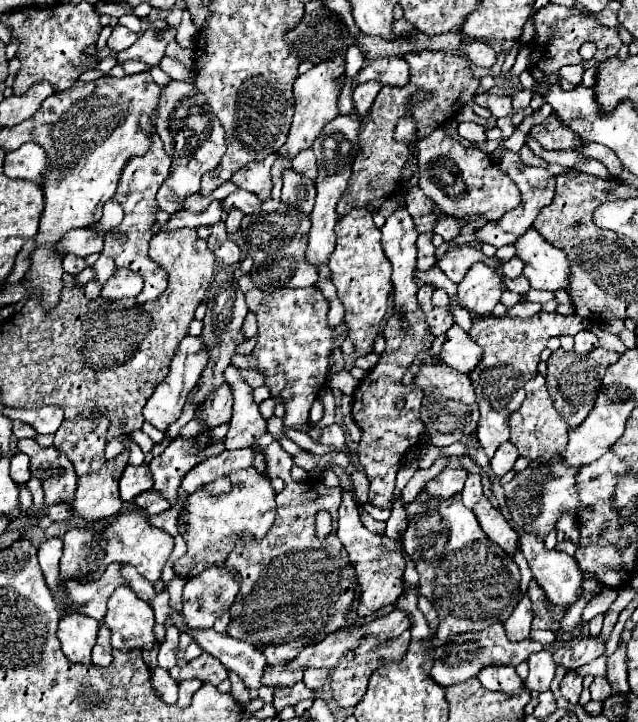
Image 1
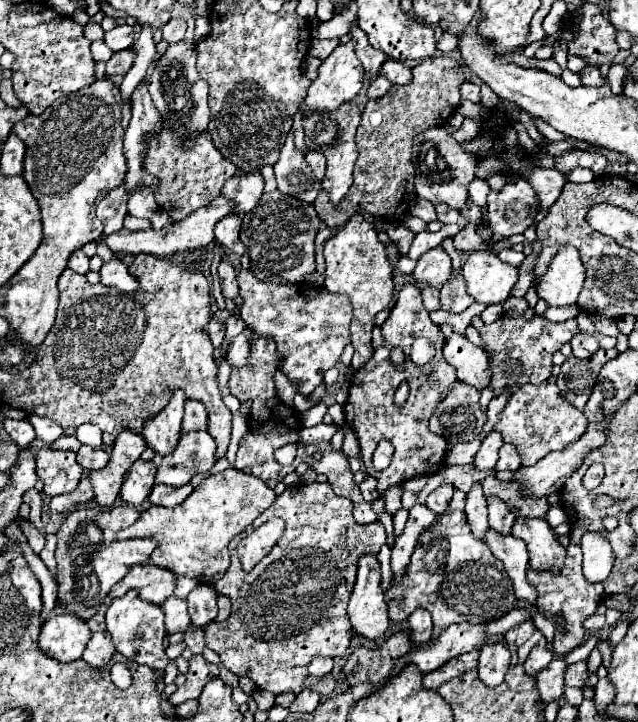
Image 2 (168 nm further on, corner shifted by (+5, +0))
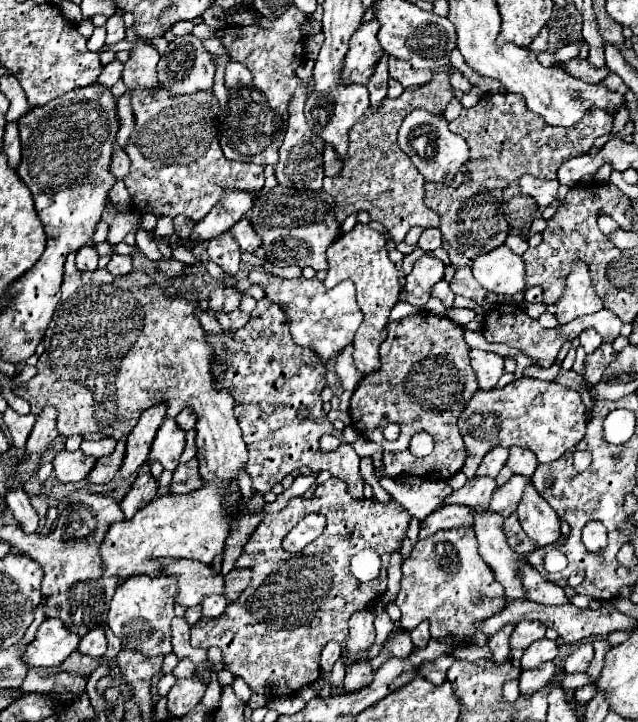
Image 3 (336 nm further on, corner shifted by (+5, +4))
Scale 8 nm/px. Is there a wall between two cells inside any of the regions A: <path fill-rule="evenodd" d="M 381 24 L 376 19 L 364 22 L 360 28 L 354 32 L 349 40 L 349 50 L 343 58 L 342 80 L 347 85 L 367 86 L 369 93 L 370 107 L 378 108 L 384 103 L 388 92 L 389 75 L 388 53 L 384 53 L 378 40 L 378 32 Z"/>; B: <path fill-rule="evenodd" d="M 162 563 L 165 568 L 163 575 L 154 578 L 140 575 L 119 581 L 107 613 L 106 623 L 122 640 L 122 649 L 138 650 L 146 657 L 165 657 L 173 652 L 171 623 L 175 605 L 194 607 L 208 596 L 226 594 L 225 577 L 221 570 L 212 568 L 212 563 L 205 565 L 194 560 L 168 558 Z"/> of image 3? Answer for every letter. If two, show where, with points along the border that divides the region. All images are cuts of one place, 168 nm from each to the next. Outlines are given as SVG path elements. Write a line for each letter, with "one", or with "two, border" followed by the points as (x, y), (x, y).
A: two, border (383, 52), (374, 66), (374, 71), (369, 77), (367, 85)
B: two, border (163, 575), (171, 576), (174, 579), (178, 590), (174, 597), (175, 604)

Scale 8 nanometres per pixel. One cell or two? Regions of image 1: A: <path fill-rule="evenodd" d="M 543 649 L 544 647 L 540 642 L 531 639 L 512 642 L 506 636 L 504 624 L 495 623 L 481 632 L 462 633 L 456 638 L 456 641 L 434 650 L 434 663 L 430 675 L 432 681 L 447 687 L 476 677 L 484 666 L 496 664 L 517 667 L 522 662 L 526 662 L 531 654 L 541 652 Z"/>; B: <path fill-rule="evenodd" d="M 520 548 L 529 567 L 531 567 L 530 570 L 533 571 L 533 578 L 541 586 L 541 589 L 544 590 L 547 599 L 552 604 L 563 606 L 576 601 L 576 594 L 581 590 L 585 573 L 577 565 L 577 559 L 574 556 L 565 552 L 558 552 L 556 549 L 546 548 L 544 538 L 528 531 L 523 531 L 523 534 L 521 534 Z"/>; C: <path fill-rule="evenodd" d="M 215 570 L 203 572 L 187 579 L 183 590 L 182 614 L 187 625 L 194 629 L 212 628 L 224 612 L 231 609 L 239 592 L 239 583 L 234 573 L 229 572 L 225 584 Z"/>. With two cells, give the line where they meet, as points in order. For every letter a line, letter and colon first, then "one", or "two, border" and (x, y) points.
A: one
B: one
C: one

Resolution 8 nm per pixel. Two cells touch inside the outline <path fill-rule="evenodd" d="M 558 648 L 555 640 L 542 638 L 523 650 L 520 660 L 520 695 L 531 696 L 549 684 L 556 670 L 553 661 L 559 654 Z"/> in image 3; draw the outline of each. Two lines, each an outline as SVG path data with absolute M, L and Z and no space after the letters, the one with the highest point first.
M542 638L528 646L520 660L521 670L532 670L544 662L554 661L559 654L559 646L555 640Z
M553 661L544 662L532 670L521 670L519 676L520 695L531 696L541 688L544 688L544 686L547 686L555 670Z

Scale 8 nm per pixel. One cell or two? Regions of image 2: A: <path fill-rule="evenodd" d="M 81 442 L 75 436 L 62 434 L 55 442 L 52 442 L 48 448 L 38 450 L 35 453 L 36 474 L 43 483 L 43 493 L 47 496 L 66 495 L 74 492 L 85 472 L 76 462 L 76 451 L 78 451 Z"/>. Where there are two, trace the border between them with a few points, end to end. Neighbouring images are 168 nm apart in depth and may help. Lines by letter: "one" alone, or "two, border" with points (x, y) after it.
A: two, border (49, 447), (53, 449), (71, 449), (75, 452)

